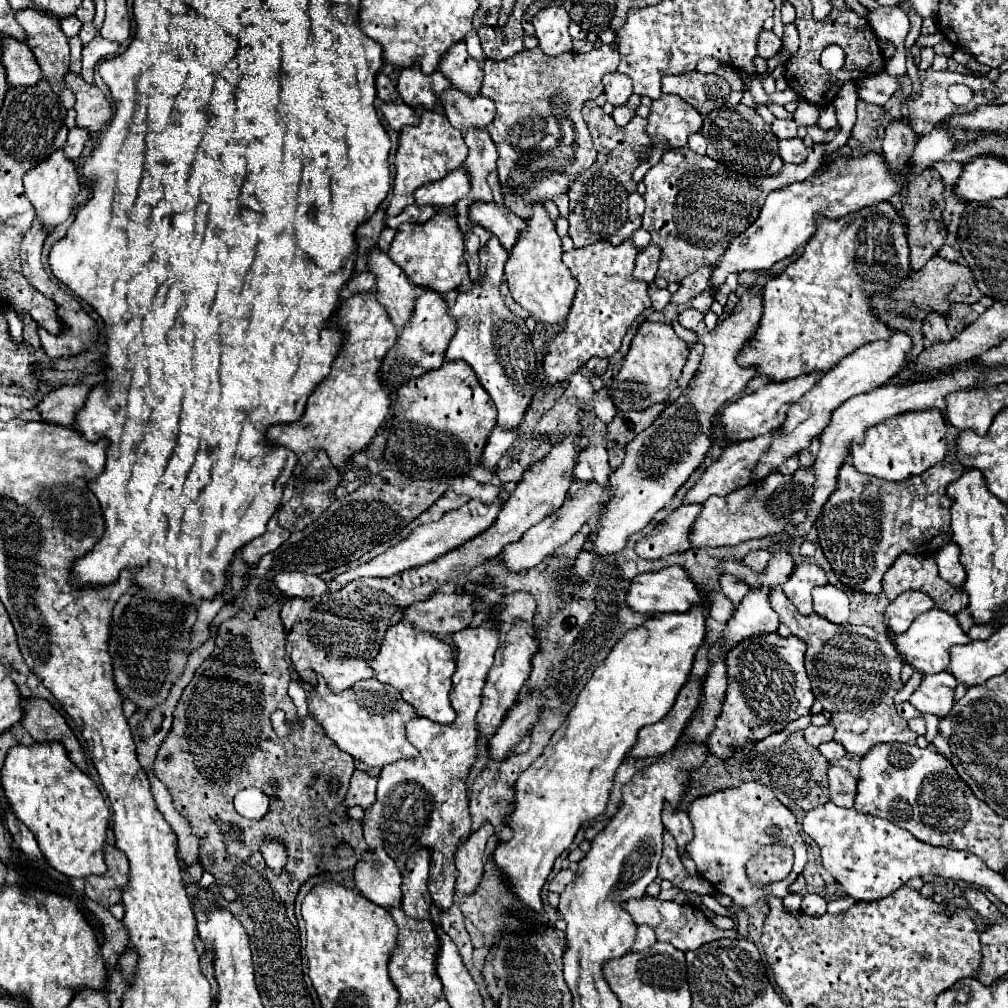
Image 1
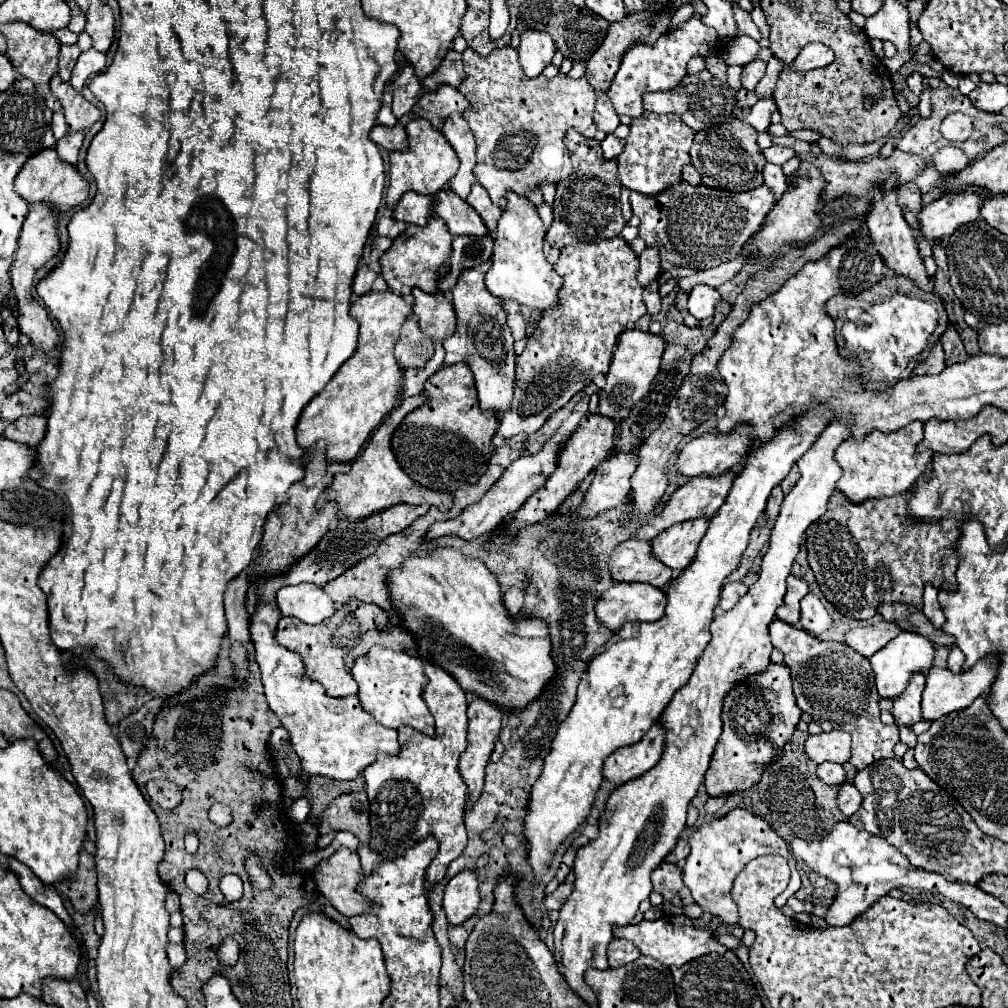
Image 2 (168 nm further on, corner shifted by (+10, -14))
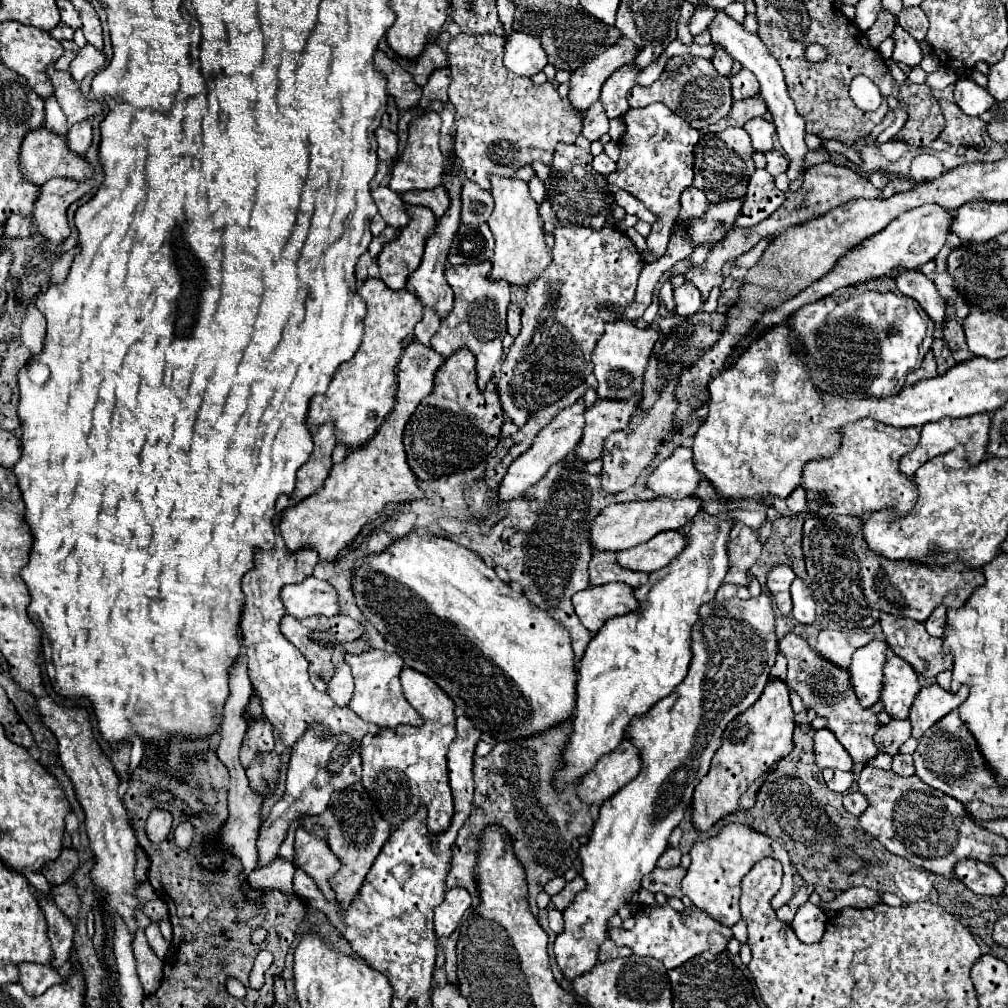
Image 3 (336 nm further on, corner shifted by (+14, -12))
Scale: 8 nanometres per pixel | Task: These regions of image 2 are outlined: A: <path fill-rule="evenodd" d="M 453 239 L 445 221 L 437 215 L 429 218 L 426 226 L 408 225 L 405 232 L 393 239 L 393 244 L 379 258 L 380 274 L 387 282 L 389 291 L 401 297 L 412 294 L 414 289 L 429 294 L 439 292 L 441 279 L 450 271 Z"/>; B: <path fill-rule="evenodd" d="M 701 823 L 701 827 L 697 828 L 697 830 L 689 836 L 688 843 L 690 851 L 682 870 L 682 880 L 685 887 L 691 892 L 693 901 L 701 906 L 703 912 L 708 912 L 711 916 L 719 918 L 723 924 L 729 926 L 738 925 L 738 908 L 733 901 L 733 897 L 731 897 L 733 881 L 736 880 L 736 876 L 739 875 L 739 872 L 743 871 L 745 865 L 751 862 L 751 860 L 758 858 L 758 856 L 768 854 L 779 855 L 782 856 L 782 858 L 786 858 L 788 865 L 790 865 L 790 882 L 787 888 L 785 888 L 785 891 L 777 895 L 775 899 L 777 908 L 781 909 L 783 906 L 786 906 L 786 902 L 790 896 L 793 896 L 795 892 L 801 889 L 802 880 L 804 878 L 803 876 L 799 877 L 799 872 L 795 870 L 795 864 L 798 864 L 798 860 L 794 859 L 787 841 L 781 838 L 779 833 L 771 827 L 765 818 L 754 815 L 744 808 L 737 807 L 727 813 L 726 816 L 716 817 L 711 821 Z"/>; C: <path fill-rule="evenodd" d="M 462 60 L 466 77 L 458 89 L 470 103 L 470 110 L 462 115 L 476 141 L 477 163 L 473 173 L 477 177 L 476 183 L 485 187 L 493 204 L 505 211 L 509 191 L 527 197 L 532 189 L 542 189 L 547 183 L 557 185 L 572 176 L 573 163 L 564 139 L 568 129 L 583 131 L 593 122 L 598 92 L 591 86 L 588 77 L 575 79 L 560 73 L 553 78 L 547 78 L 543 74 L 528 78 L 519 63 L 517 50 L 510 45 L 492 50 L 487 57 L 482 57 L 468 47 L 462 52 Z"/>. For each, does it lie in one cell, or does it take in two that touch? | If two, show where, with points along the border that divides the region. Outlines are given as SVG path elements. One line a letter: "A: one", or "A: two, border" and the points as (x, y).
A: one
B: one
C: one

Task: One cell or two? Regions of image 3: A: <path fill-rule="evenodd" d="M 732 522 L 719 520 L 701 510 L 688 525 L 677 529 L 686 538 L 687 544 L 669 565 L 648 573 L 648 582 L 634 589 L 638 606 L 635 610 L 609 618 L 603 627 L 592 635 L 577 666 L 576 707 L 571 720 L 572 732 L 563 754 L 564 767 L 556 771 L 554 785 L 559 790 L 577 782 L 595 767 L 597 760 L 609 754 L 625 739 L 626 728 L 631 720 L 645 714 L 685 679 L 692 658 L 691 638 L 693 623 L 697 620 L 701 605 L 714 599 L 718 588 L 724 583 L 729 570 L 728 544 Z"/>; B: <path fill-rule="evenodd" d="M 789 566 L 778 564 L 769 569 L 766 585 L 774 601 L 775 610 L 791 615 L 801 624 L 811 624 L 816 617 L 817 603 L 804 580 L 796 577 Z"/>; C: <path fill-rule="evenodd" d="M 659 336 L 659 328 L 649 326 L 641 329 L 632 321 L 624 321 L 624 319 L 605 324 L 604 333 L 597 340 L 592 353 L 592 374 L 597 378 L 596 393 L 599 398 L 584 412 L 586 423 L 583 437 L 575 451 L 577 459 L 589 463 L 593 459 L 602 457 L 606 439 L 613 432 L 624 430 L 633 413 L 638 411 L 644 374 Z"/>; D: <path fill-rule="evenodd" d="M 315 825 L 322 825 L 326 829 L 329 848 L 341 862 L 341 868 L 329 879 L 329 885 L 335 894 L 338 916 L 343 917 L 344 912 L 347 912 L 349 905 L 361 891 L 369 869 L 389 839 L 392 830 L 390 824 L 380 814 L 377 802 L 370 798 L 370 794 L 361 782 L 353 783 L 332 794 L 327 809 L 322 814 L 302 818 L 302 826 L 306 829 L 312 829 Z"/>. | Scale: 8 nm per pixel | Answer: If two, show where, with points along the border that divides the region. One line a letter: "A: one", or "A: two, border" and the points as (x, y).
A: one
B: two, border (795, 576), (789, 584), (789, 595), (792, 603), (790, 614)
C: two, border (639, 393), (622, 399), (599, 398)
D: one

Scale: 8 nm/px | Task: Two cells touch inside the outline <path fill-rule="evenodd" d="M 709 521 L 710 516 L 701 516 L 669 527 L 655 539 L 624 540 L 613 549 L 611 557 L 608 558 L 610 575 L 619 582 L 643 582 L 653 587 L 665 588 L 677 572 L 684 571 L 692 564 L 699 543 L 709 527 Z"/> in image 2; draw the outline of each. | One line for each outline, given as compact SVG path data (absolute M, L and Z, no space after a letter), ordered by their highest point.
M701 516L667 528L653 539L652 554L675 573L684 571L692 564L709 521L710 516Z
M630 538L616 546L608 558L610 575L614 580L665 588L676 573L652 554L652 543L653 539Z

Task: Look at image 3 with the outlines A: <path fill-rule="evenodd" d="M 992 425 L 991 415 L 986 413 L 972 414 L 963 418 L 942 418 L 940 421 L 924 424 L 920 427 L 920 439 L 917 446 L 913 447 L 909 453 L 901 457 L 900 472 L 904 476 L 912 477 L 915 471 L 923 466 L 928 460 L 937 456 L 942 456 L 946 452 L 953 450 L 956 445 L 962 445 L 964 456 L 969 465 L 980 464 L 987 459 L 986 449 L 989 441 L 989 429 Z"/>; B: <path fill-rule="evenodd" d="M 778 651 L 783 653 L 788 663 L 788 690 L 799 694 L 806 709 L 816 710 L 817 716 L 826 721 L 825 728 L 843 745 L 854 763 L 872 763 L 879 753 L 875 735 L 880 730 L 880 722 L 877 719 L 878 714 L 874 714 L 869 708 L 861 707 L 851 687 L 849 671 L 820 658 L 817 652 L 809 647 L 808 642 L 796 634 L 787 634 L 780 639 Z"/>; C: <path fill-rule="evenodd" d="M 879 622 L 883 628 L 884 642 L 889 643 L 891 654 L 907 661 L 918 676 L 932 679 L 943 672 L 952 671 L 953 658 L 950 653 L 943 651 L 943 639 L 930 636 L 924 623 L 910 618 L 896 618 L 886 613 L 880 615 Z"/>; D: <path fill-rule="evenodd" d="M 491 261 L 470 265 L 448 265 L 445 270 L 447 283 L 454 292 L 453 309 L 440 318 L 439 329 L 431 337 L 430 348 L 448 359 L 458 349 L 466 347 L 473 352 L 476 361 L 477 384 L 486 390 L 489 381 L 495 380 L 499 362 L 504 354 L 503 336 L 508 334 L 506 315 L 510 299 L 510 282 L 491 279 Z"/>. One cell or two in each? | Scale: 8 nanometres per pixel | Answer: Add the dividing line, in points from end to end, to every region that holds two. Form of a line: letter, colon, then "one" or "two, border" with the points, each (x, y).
A: one
B: one
C: one
D: one

